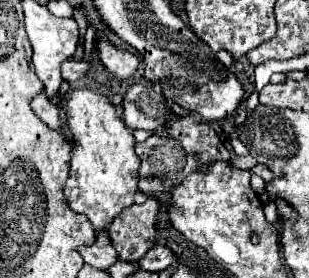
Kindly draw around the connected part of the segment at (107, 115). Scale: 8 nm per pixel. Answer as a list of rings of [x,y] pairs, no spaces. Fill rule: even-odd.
[[[73,88],[65,106],[67,126],[73,134],[71,170],[63,194],[71,210],[85,214],[95,230],[107,230],[109,224],[129,206],[139,192],[139,158],[133,150],[135,138],[117,116],[117,108],[105,96],[89,88]]]

